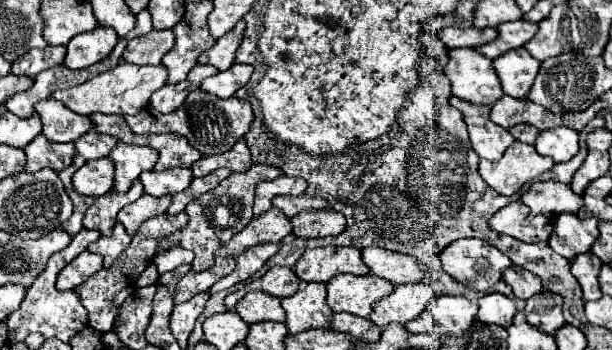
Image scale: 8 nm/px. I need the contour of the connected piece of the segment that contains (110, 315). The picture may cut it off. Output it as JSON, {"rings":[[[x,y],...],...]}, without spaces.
{"rings":[[[184,212],[176,214],[176,216],[170,216],[170,214],[164,214],[164,216],[156,216],[156,218],[150,218],[146,220],[140,230],[134,234],[130,246],[122,252],[122,256],[112,264],[110,270],[102,268],[100,272],[96,272],[94,276],[90,276],[88,280],[84,280],[74,292],[80,296],[84,308],[88,310],[88,324],[92,328],[96,328],[98,332],[108,332],[112,330],[112,324],[114,324],[114,316],[116,316],[116,306],[114,306],[114,296],[128,284],[134,284],[136,278],[146,270],[146,266],[152,262],[152,258],[156,256],[156,248],[158,244],[170,236],[172,232],[178,232],[182,230],[184,226],[188,224],[188,216]]]}

